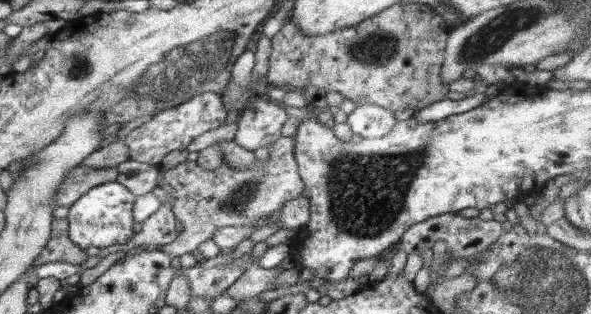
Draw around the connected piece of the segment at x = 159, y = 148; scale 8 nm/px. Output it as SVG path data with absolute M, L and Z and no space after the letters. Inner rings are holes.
M202 92L196 94L196 96L175 107L160 111L148 118L141 127L130 131L125 138L125 143L130 149L129 157L133 161L147 165L161 164L164 157L172 151L188 148L192 141L195 141L196 137L199 137L202 133L207 133L223 125L227 115L224 101L219 93Z

